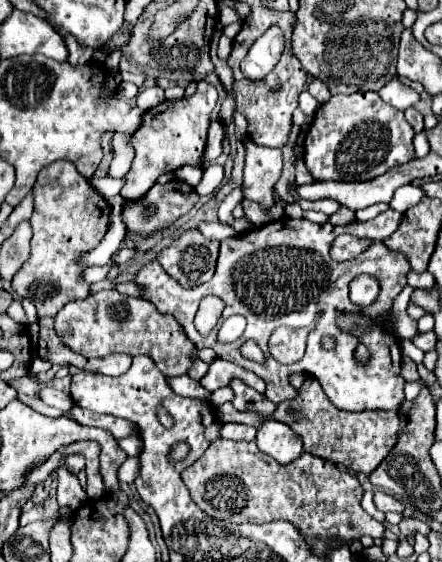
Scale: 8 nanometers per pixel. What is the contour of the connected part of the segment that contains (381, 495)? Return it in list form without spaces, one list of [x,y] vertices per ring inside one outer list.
[[[379,490],[375,492],[373,502],[381,512],[403,512],[405,510],[405,506],[401,502],[397,502],[393,496],[389,496],[385,492],[379,492]]]

